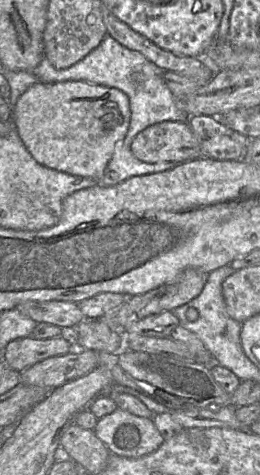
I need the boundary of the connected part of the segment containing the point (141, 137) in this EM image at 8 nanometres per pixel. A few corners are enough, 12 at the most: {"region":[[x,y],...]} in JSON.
{"region":[[162,121],[131,143],[147,163],[201,157],[188,122]]}

